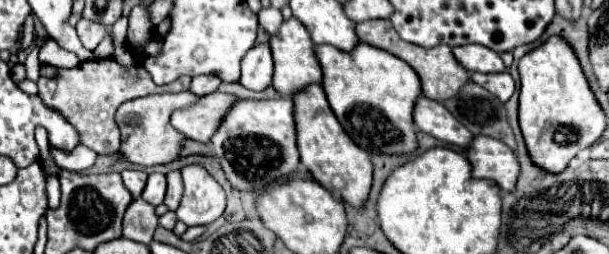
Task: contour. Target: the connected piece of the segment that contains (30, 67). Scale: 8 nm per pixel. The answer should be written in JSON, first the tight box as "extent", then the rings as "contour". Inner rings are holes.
{"extent":[24,46,41,81],"contour":[[[36,46],[33,49],[33,51],[28,55],[24,63],[26,66],[27,78],[32,81],[38,81],[38,79],[41,77],[40,75],[41,63],[39,62],[38,59],[39,50],[40,47]]]}

